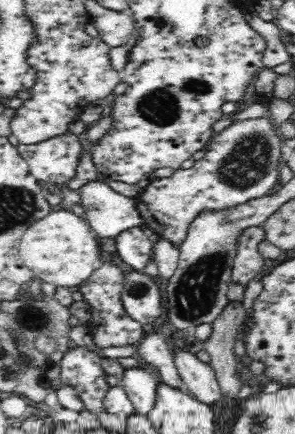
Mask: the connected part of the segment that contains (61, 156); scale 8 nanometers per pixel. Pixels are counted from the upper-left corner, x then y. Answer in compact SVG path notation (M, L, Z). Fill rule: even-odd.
M68 131L41 143L17 146L30 172L46 187L54 189L67 185L75 177L75 169L84 149L83 136Z

